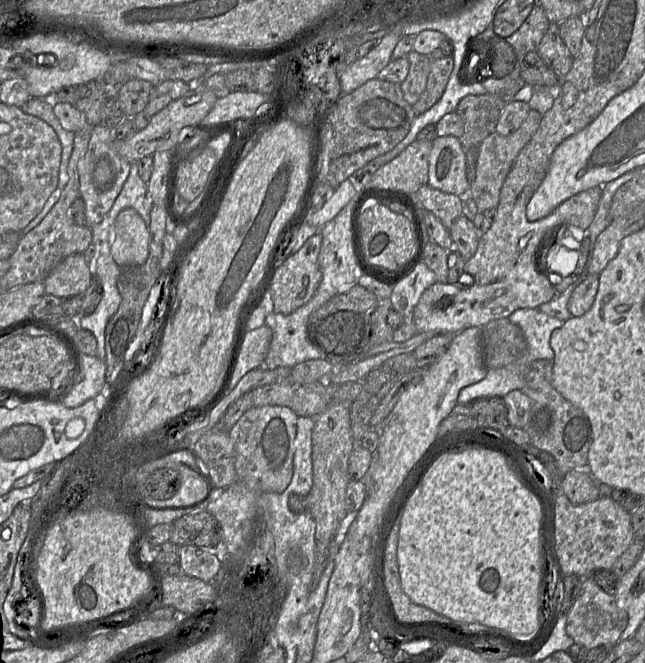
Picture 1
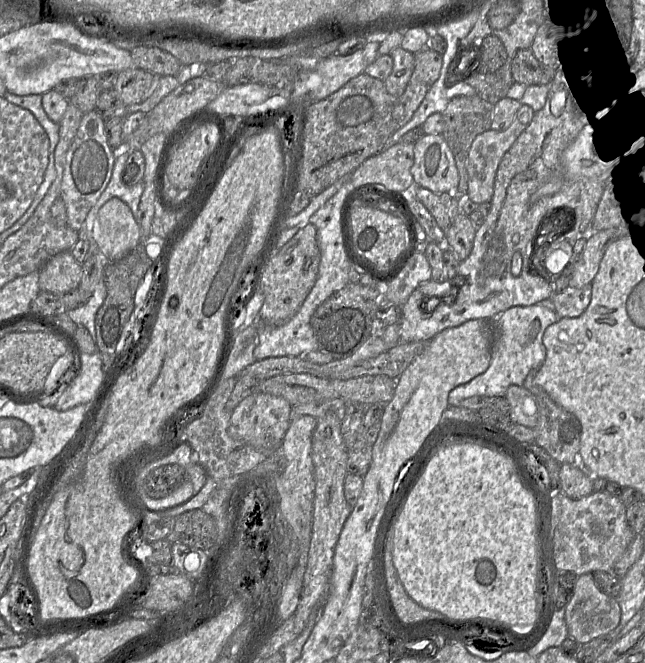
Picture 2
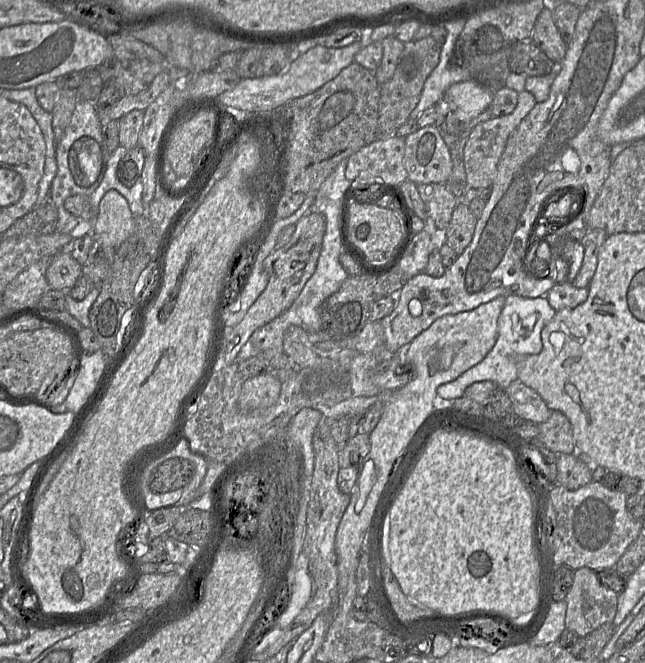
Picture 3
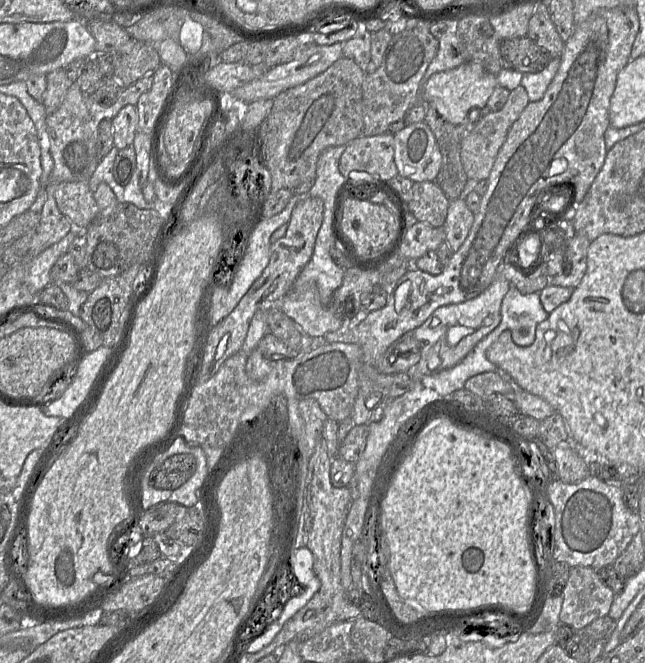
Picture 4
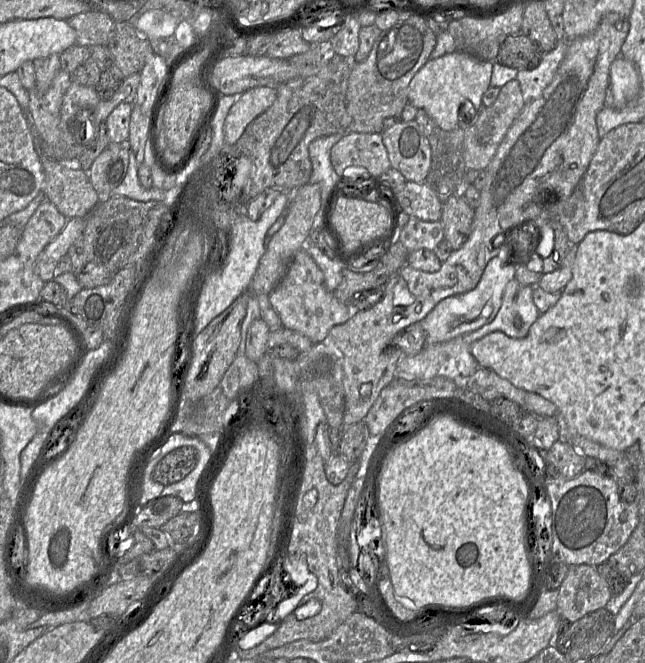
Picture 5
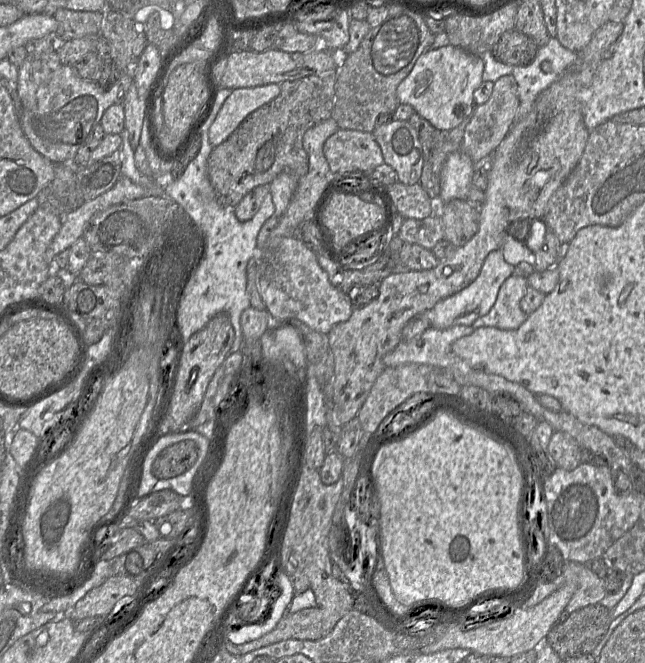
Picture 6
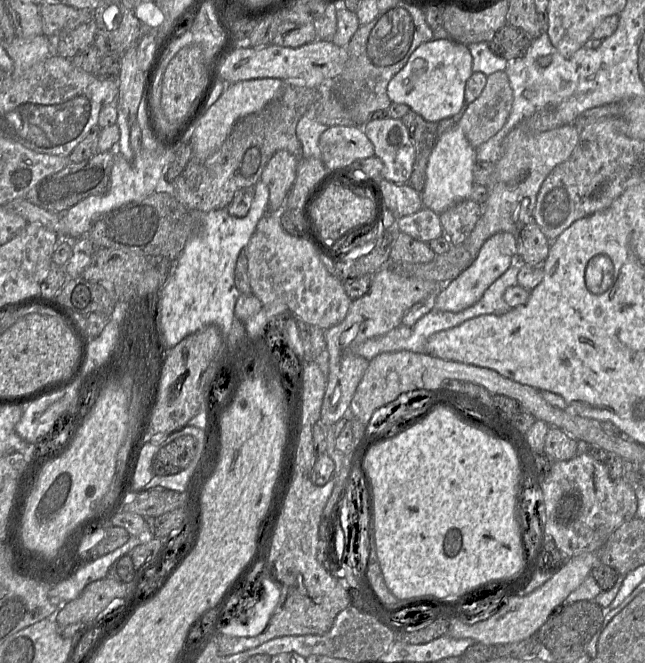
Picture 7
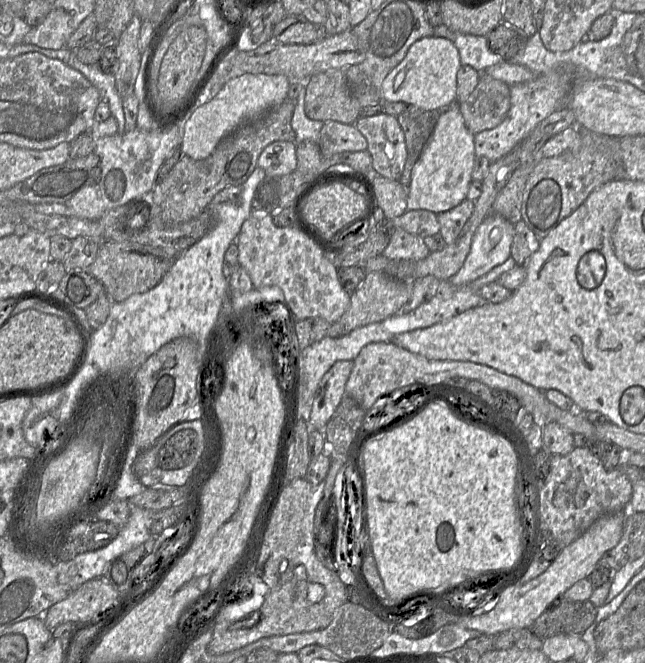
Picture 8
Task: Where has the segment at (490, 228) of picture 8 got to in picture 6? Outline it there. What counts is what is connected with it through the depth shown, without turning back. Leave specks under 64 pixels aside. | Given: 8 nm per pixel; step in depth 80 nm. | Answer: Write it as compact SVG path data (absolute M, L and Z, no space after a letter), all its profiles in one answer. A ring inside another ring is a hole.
M500 249L490 252L485 258L478 277L469 286L440 300L429 310L430 326L446 329L456 325L472 325L478 318L489 313L495 304L501 285L515 272L516 268L505 261Z

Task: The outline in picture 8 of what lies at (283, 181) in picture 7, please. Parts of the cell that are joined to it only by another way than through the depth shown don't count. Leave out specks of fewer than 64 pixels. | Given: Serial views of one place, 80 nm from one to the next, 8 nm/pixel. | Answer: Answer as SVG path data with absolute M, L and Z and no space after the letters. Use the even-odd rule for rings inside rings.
M275 141L269 144L259 156L258 167L262 168L267 176L284 176L297 169L296 143L290 141Z

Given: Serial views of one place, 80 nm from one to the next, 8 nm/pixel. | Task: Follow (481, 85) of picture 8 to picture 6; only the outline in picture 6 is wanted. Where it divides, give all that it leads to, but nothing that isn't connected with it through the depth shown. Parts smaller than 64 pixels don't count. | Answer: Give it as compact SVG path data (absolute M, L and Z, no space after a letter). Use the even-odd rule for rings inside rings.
M512 75L500 77L494 82L493 92L488 101L481 105L475 105L470 116L465 114L462 116L462 122L468 118L468 123L464 130L461 150L474 163L492 155L514 125L518 107L518 85L515 78Z

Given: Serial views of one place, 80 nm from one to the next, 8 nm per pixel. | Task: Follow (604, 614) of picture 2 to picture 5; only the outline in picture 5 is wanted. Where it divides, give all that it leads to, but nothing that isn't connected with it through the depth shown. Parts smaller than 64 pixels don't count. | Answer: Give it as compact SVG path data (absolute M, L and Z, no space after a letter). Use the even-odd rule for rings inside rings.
M571 565L558 595L557 612L561 619L573 623L586 614L605 608L612 597L605 580L591 565Z

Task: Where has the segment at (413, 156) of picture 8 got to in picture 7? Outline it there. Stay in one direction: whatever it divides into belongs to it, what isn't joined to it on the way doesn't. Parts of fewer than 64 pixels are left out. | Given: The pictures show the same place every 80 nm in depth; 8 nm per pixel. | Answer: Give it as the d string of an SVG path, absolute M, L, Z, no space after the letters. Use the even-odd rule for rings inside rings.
M410 109L401 118L414 144L416 156L408 184L418 192L421 192L424 188L428 159L439 136L453 126L458 125L462 114L463 112L459 112L451 118L433 123L427 122L422 116Z

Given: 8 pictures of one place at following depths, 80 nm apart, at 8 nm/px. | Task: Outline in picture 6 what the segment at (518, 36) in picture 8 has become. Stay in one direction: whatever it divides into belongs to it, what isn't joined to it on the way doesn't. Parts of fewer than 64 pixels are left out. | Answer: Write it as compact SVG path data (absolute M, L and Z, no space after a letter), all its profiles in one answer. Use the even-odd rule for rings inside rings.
M512 29L499 37L491 52L499 62L511 66L522 66L534 60L538 48L533 39L517 29Z

